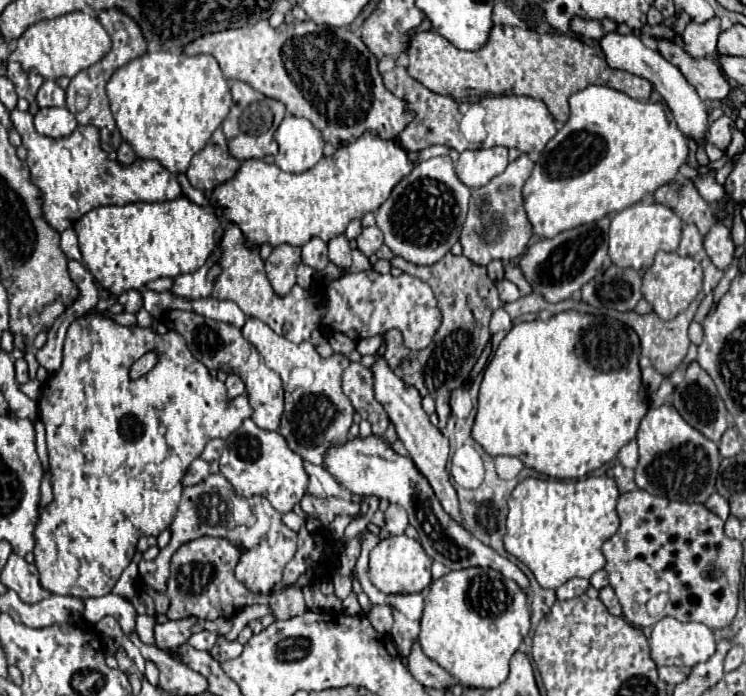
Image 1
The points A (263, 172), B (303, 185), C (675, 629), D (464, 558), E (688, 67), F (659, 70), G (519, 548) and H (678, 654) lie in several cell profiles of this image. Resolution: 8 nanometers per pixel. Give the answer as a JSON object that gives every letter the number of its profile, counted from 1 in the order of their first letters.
{"A":1,"B":1,"C":2,"D":3,"E":4,"F":5,"G":6,"H":2}

